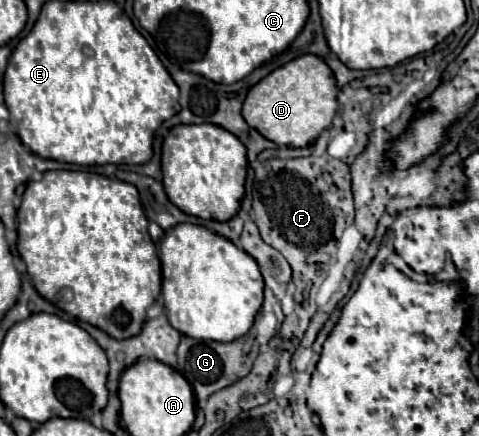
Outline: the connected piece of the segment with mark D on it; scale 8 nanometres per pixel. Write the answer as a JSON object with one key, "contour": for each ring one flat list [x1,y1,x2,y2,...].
{"contour":[[304,54,276,68,254,84,244,100,242,116,264,138,286,146,308,146,322,130,332,124,338,110,338,86,332,70,320,56]]}

